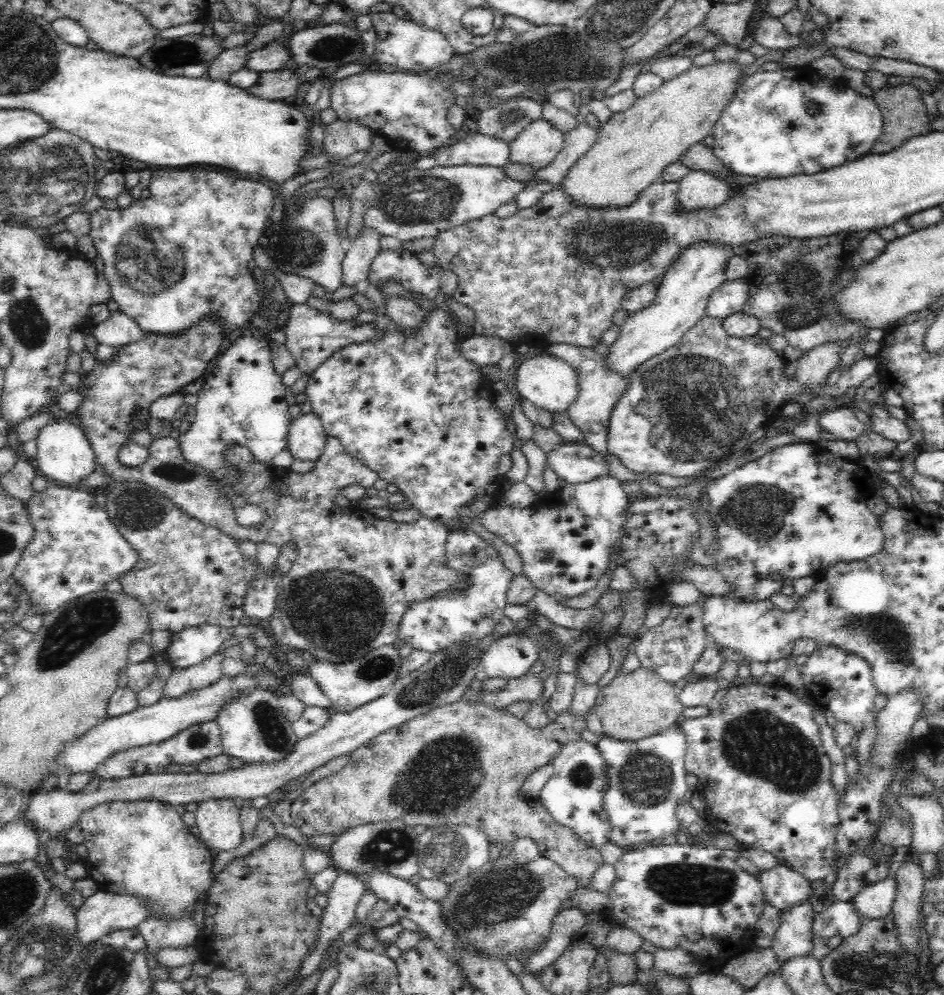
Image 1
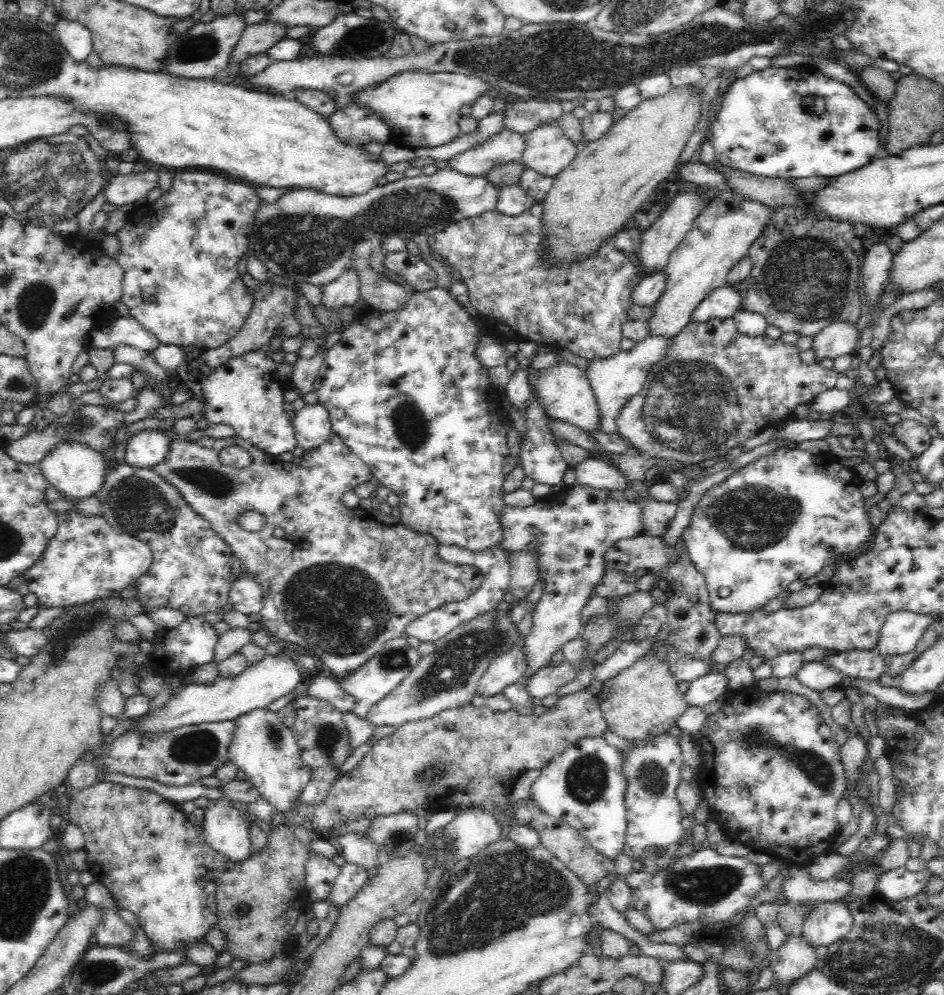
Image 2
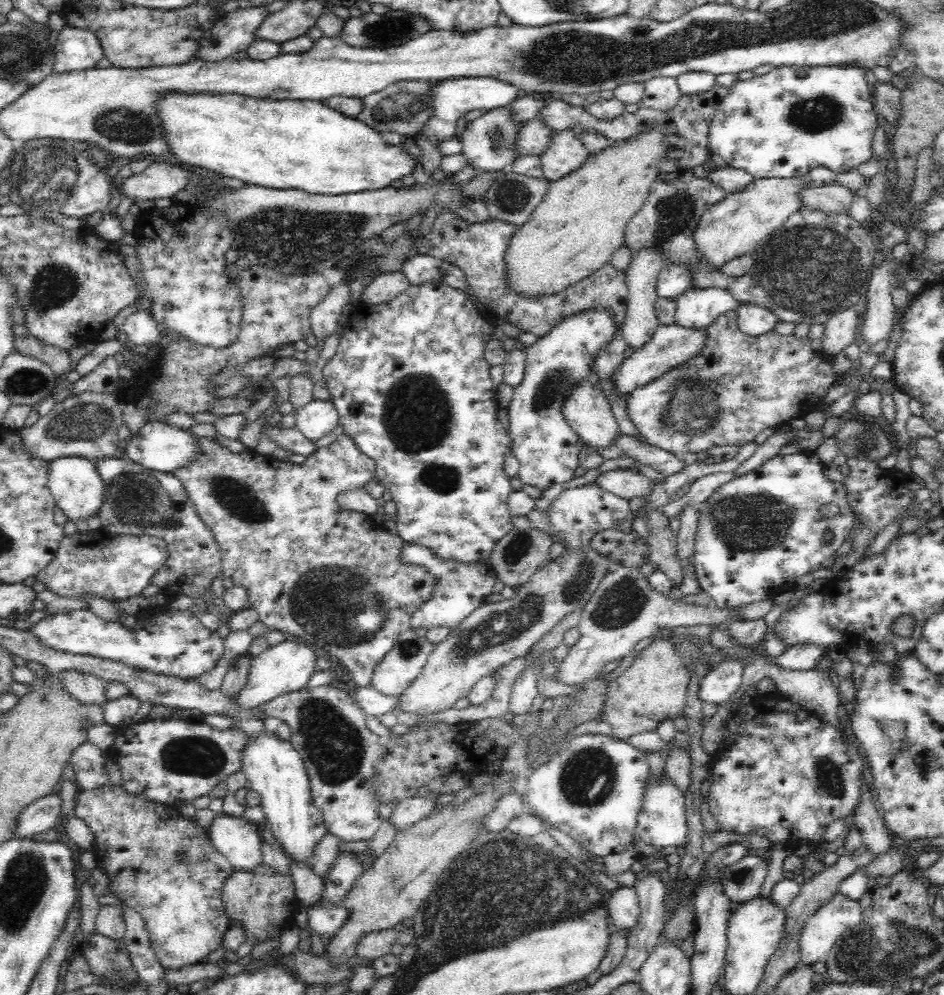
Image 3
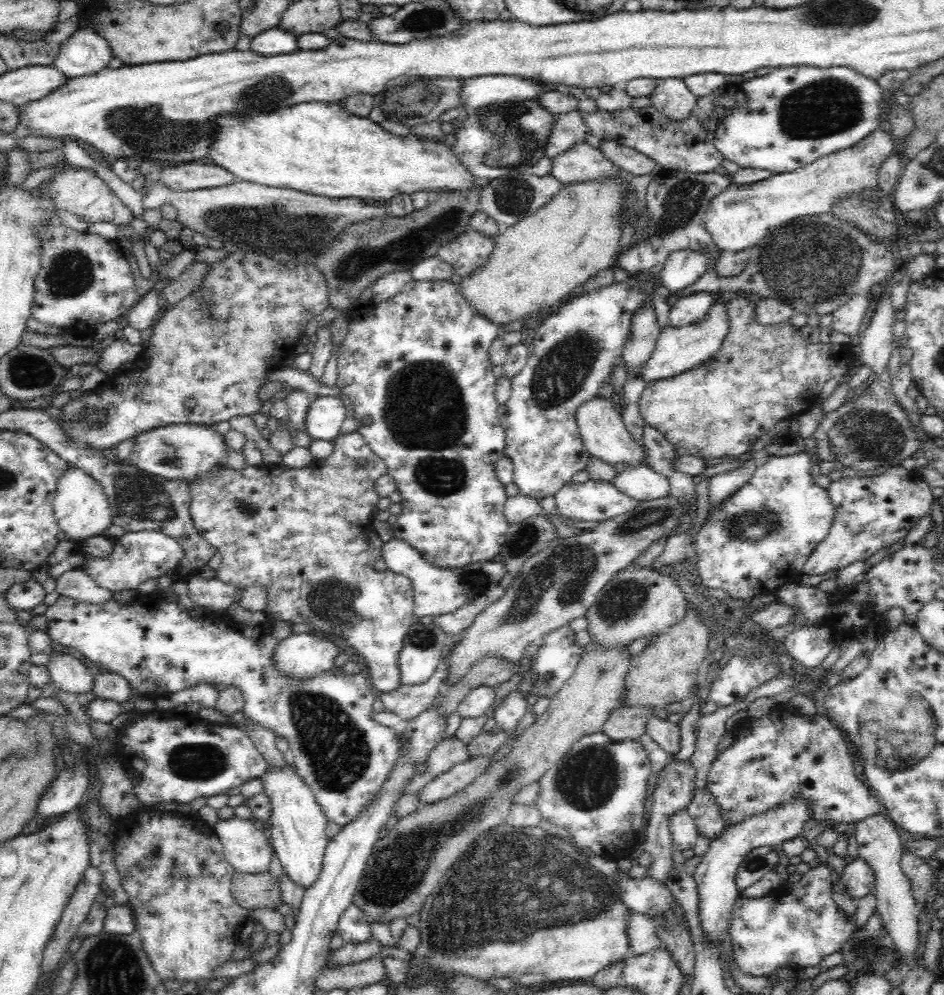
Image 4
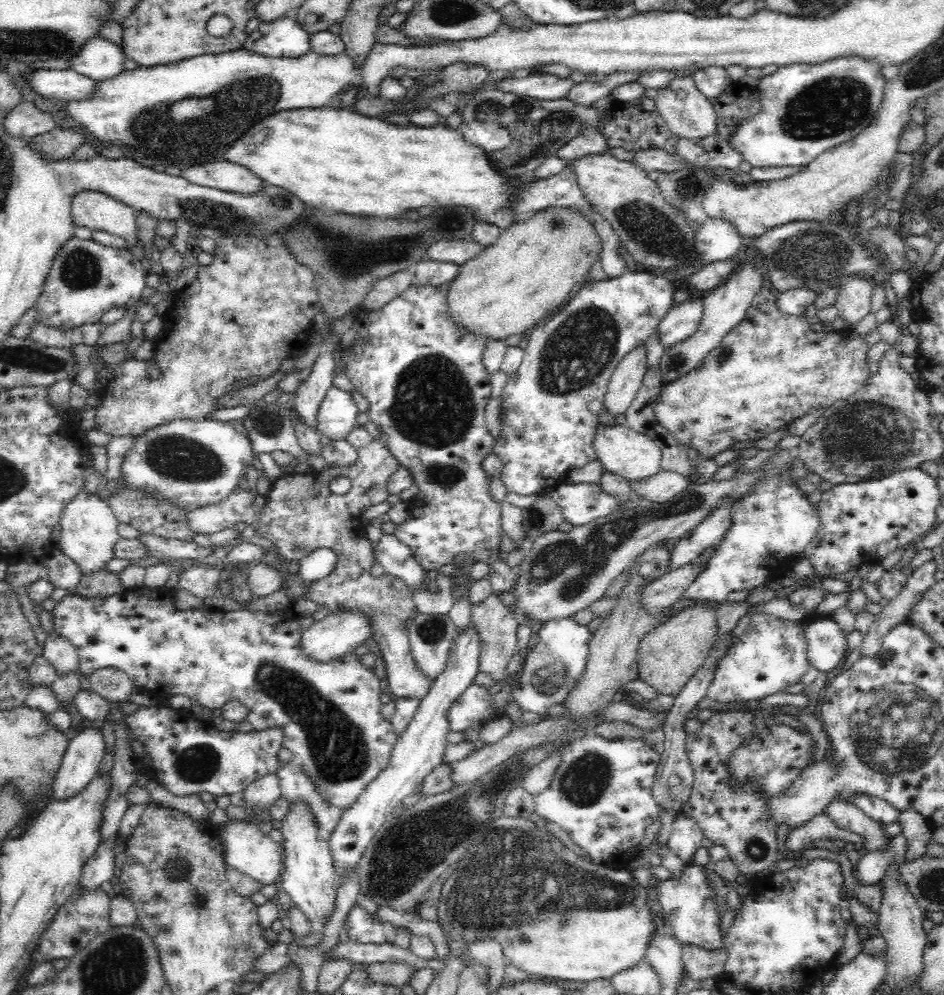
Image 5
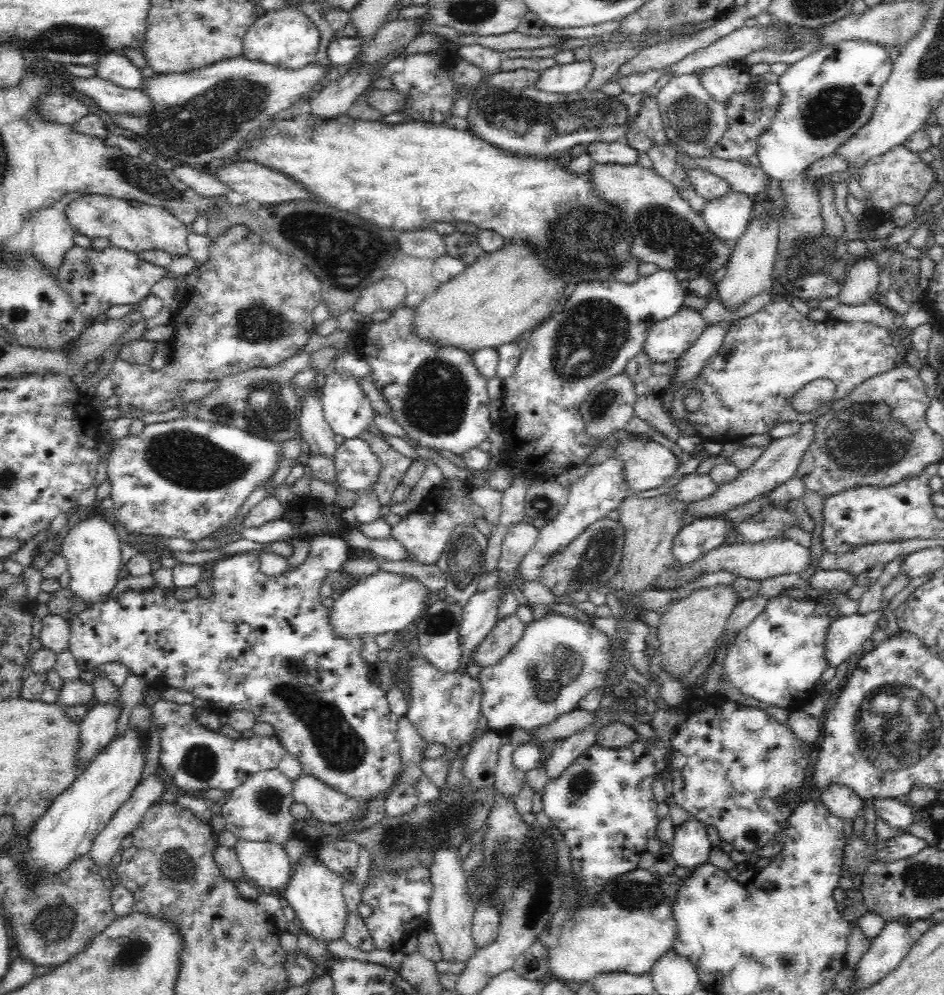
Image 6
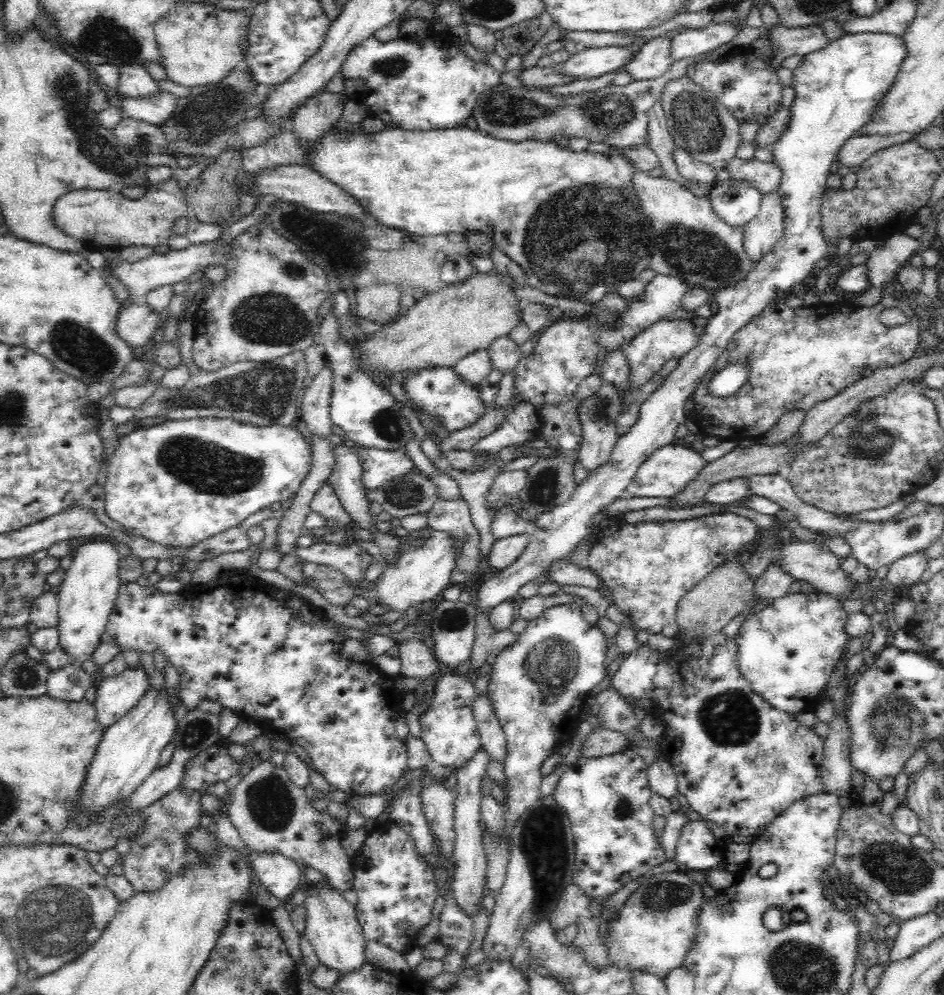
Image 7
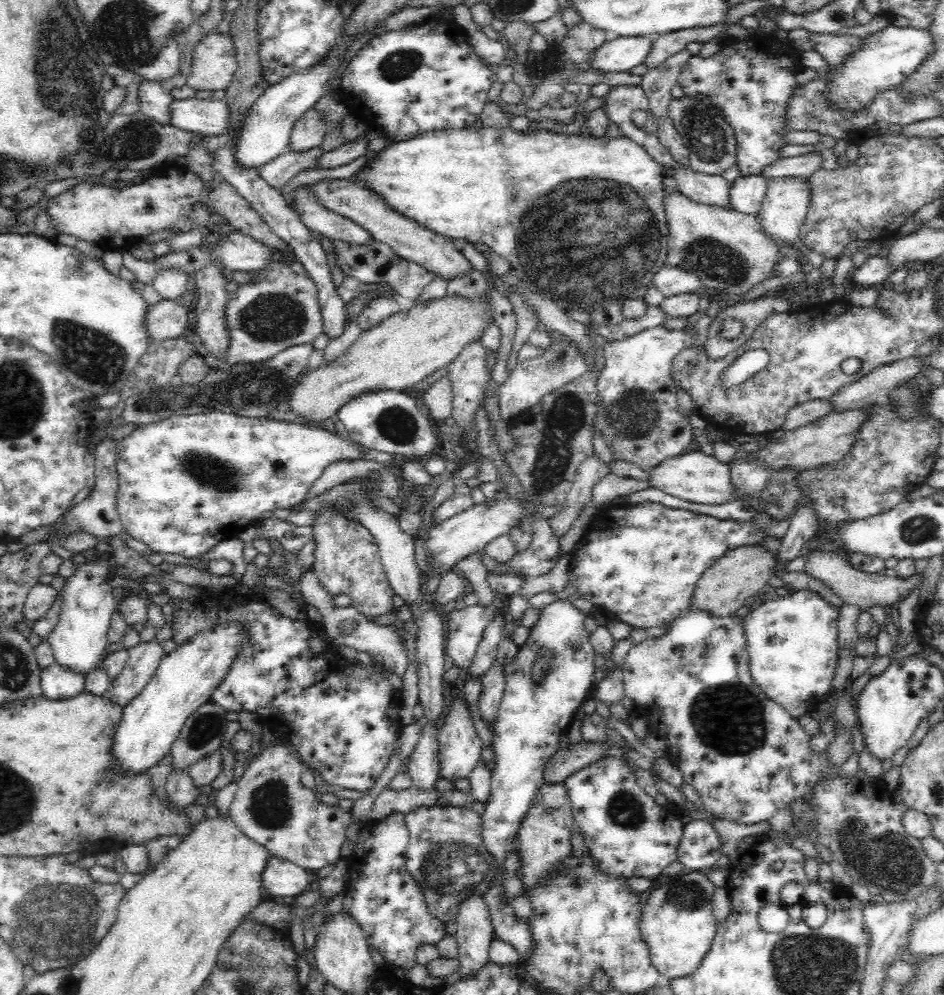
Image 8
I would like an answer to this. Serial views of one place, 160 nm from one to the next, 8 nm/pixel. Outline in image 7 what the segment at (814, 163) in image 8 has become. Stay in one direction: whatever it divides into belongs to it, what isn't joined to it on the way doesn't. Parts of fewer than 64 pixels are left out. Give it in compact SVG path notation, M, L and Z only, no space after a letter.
M735 156L724 162L722 170L730 174L730 178L748 181L751 186L758 190L763 196L778 192L782 171L778 165L770 162L752 160L742 160Z

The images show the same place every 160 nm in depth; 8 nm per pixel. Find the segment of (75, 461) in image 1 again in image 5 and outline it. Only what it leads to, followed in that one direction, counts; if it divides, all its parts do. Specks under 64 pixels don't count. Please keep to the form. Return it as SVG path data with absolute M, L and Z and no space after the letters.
M80 492L75 498L72 498L71 502L64 504L59 520L60 542L57 548L65 556L70 556L84 575L101 571L104 564L115 556L113 551L115 543L119 540L116 528L118 524L118 519L102 493Z

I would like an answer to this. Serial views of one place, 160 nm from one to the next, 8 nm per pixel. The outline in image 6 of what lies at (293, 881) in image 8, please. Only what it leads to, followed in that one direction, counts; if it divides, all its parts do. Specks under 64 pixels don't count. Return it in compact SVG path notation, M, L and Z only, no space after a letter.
M236 838L236 844L231 850L236 853L244 875L260 887L282 889L288 884L293 865L283 845Z

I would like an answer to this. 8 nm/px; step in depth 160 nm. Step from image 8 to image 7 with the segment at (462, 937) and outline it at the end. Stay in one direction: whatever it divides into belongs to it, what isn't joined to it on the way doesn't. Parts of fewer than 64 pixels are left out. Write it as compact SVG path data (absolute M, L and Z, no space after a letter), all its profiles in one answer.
M484 747L472 756L468 762L456 771L457 786L455 796L455 846L454 846L454 882L451 884L453 888L456 902L458 906L468 915L474 916L474 912L478 910L476 904L482 902L482 886L484 886L484 873L487 869L487 859L483 847L483 830L480 829L481 821L481 794L482 779L487 775L489 763L489 754Z

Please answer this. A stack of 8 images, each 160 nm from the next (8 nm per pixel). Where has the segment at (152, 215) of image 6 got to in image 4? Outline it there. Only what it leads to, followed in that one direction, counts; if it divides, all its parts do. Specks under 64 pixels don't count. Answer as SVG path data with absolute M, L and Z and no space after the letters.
M65 160L56 164L46 166L49 170L52 170L52 180L47 182L44 180L44 184L33 193L33 196L39 196L39 198L53 198L55 206L62 210L68 210L72 214L79 216L84 222L94 224L94 222L112 222L112 224L129 224L132 222L132 214L130 210L122 204L115 193L107 186L98 175L88 169L74 166L69 164Z

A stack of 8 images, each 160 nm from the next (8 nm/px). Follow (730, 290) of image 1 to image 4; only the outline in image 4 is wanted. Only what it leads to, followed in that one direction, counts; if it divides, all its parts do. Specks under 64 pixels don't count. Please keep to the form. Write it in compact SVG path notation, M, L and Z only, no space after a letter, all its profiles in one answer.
M694 292L679 297L669 310L669 325L678 328L700 322L714 303L715 293L712 292Z

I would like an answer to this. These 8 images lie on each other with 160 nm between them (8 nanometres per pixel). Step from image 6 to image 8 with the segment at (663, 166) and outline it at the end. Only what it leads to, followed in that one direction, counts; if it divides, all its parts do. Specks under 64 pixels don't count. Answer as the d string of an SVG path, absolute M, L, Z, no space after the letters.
M682 50L641 77L640 86L649 99L651 114L656 121L669 118L669 103L673 100L671 90L678 82L684 64L690 58L690 52Z

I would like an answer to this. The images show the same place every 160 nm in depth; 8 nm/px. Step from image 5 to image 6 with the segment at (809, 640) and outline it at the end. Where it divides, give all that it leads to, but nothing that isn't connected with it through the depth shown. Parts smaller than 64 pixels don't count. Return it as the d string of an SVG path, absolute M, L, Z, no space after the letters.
M881 610L866 616L859 616L856 613L851 616L834 615L824 636L824 659L827 666L838 668L849 660L850 655L870 638L874 622L880 618Z

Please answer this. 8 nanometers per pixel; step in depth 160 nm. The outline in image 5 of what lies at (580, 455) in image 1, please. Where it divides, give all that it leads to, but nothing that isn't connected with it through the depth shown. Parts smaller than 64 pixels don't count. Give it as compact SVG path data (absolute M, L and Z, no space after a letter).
M660 470L652 477L642 478L640 481L630 482L630 489L636 495L652 502L666 502L676 494L688 489L692 480L676 472Z

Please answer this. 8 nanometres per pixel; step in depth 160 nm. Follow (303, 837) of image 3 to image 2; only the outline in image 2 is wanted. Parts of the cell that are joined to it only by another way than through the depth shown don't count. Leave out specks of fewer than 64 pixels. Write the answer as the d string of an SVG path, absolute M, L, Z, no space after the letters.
M267 706L252 710L234 721L234 734L228 746L227 760L244 770L255 790L280 814L290 810L310 780L310 768L304 764L291 727L286 726L276 711Z

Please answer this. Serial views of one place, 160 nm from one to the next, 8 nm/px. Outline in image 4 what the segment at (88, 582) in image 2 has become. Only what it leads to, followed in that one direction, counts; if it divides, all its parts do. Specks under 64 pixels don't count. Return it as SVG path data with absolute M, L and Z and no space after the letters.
M136 531L126 532L120 538L111 538L113 543L112 553L107 558L96 558L84 554L84 563L70 570L82 570L94 580L97 586L111 590L112 593L122 592L123 590L139 590L139 587L148 582L156 580L173 571L177 563L185 556L185 551L171 536L164 535L156 531Z

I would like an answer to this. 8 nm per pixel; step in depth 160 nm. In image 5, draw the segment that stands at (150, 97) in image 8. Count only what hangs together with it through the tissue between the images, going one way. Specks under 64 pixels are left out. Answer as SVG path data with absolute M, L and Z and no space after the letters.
M88 38L83 50L68 61L69 69L83 74L96 82L114 79L123 72L122 63L126 56L120 45L102 38Z

